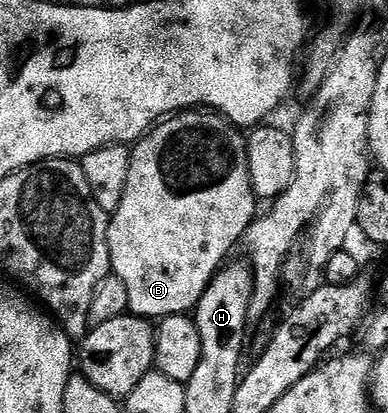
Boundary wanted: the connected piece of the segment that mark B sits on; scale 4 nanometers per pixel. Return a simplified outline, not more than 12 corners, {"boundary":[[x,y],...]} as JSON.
{"boundary":[[197,107],[135,142],[108,222],[133,317],[191,314],[257,216]]}

